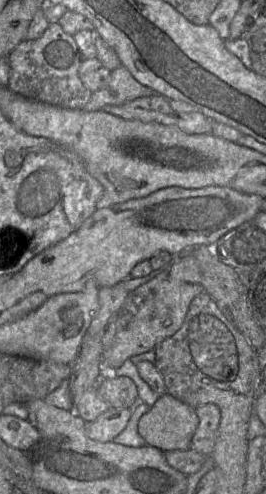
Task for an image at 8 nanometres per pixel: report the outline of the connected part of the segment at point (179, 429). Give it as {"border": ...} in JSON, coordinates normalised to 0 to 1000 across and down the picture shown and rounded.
{"border":[[[617,798],[530,842],[519,877],[556,903],[609,915],[695,913],[714,909],[744,856],[733,826]]]}

